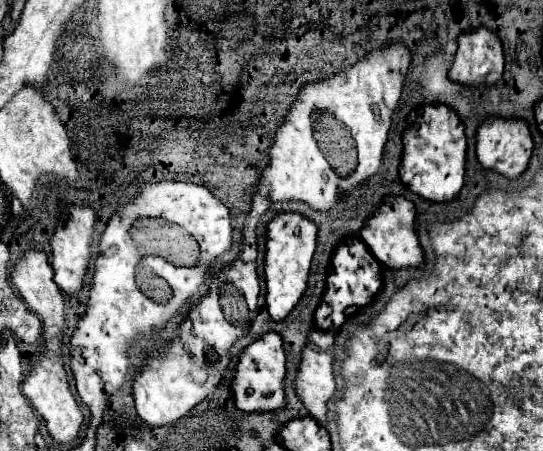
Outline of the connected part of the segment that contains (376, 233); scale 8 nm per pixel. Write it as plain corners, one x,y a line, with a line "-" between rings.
403,197
385,199
385,205
379,207
377,213
361,229
361,239
369,247
373,257
389,269
421,267
425,261
425,255
419,243
419,235
417,235
417,227
415,227
415,207
411,201

